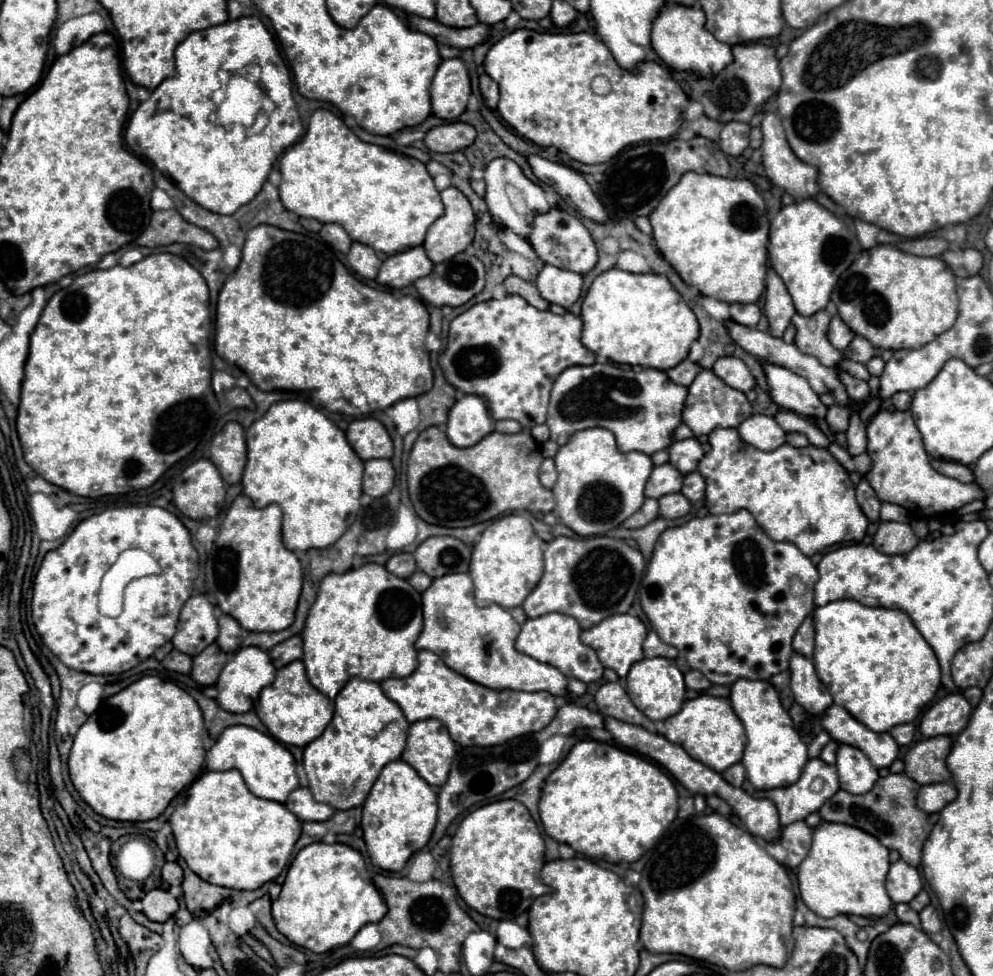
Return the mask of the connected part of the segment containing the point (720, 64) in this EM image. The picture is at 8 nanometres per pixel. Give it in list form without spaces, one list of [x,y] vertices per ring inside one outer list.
[[[665,5],[651,29],[651,45],[659,59],[673,71],[695,71],[703,77],[713,77],[721,69],[725,69],[731,61],[731,47],[727,43],[717,41],[709,31],[705,31],[705,13],[701,7],[685,7],[685,5]]]

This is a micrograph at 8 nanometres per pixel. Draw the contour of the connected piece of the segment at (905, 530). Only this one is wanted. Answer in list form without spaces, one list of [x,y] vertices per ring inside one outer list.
[[[881,521],[873,539],[873,547],[885,555],[901,555],[913,551],[919,543],[913,527],[909,523]]]

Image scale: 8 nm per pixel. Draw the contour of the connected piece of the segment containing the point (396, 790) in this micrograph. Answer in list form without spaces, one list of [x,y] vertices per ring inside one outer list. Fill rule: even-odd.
[[[397,759],[385,765],[363,805],[361,827],[371,863],[385,871],[401,871],[407,859],[427,845],[437,814],[437,795],[409,763]]]

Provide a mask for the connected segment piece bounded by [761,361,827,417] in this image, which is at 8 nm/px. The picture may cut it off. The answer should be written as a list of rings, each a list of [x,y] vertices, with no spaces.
[[[767,361],[761,363],[771,389],[771,399],[779,407],[805,417],[825,417],[827,407],[819,401],[819,395],[801,375],[795,375],[791,369],[785,369],[781,365],[773,365]]]

